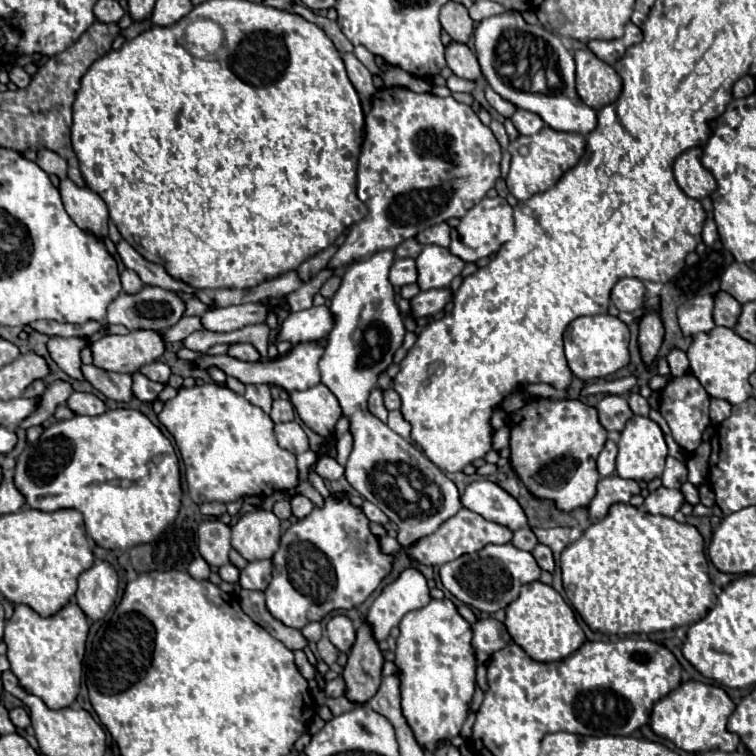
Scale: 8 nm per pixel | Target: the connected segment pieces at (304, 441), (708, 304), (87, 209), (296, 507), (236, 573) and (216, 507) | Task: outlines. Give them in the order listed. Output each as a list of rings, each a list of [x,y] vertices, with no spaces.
[[[290,421],[290,423],[278,423],[274,427],[274,433],[276,433],[276,439],[278,439],[278,445],[294,455],[300,455],[304,451],[308,451],[308,437],[304,433],[304,429],[296,423],[296,421]]]
[[[704,295],[704,297],[694,297],[686,301],[678,309],[678,323],[684,337],[696,335],[696,333],[708,333],[714,329],[712,307],[714,307],[714,299],[710,295]]]
[[[64,179],[60,181],[60,195],[66,213],[80,229],[92,233],[98,241],[108,237],[108,209],[98,193],[88,187],[76,187],[70,179]]]
[[[296,495],[296,497],[292,499],[292,515],[294,515],[294,517],[302,519],[302,517],[310,515],[312,509],[314,509],[314,503],[312,503],[308,497],[304,497],[304,495]]]
[[[226,563],[226,565],[222,565],[222,567],[218,569],[218,575],[220,575],[222,581],[236,583],[240,579],[240,569],[238,569],[236,565],[232,565],[232,563]]]
[[[202,503],[200,511],[206,517],[220,517],[222,513],[226,513],[226,505],[224,503]]]

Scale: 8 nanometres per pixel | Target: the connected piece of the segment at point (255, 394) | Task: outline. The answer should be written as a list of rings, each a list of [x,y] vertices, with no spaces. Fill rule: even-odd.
[[[246,385],[244,397],[246,397],[252,405],[260,407],[264,413],[270,411],[272,397],[270,397],[270,387],[268,387],[268,385]]]

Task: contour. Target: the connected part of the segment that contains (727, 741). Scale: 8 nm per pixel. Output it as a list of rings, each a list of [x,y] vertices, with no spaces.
[[[686,681],[670,695],[654,703],[650,715],[650,727],[656,735],[670,739],[678,749],[688,753],[700,755],[706,751],[736,751],[740,739],[738,735],[726,729],[732,711],[734,711],[734,703],[722,687],[700,681]]]

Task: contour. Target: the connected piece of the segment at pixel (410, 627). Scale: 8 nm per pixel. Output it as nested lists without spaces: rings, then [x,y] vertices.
[[[432,599],[426,607],[404,615],[404,619],[400,621],[400,635],[396,643],[396,665],[402,681],[402,711],[418,739],[418,745],[428,751],[436,751],[436,743],[440,739],[450,741],[460,733],[474,695],[476,659],[470,647],[470,623],[456,611],[450,599]]]

